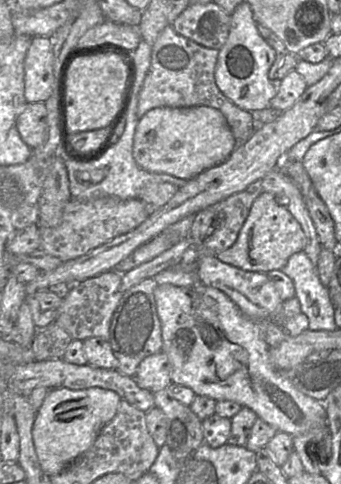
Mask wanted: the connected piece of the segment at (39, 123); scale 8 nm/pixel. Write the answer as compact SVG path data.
M28 103L19 115L16 127L20 137L32 150L41 146L46 139L48 108L46 103Z

